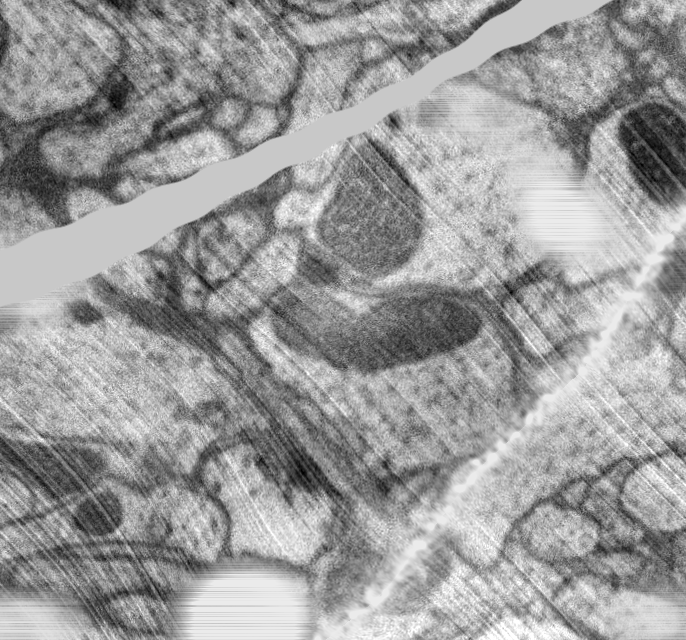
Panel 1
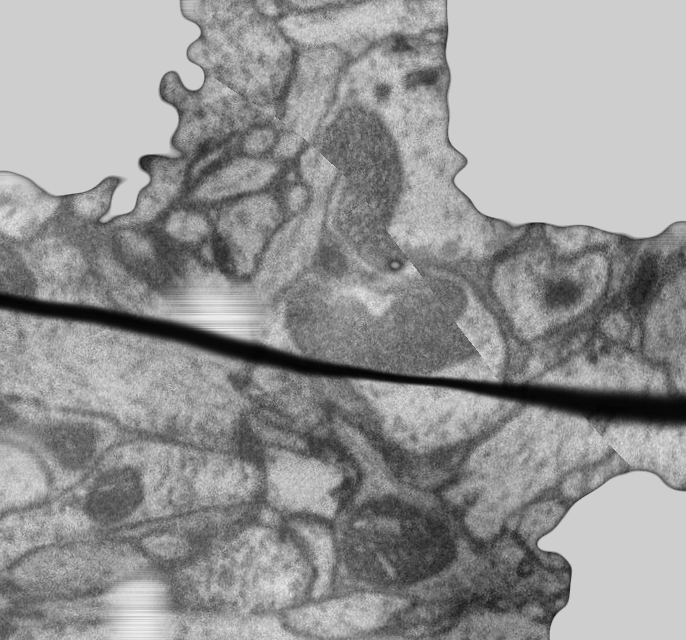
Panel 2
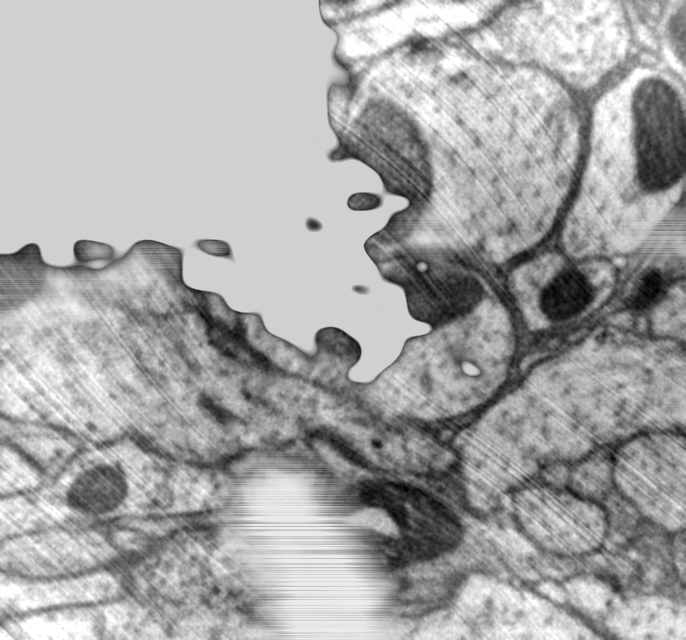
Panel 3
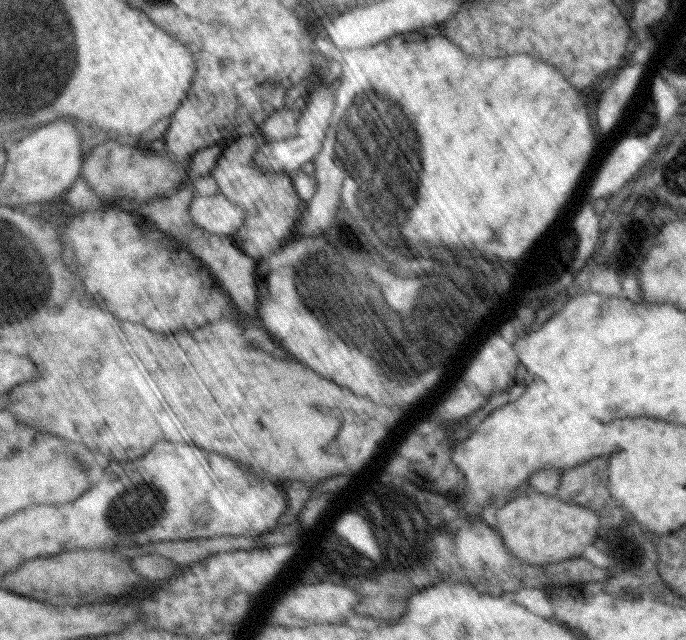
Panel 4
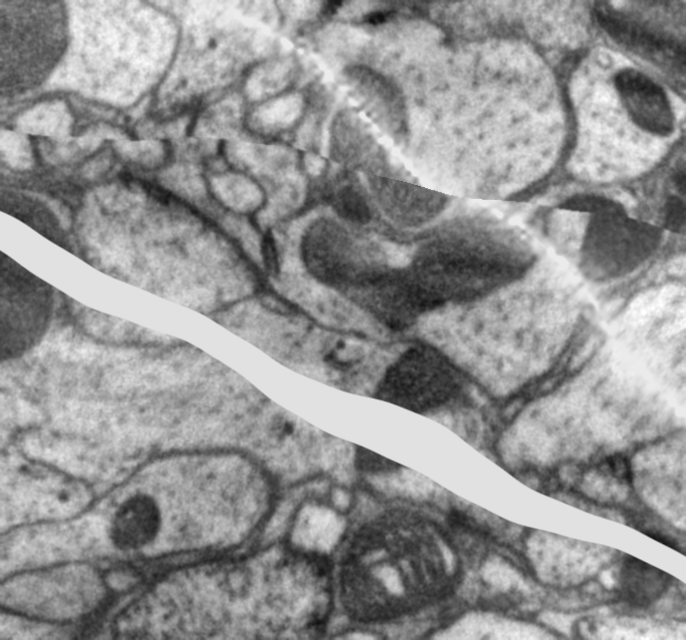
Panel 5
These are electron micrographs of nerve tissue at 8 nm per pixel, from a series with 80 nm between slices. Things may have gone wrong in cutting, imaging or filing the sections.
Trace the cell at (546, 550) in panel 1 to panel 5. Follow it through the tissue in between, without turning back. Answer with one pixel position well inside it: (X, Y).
(562, 554)

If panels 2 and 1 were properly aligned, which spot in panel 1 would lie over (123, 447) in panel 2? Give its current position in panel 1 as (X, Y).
(112, 473)

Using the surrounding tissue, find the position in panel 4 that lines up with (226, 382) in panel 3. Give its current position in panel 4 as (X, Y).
(270, 390)

